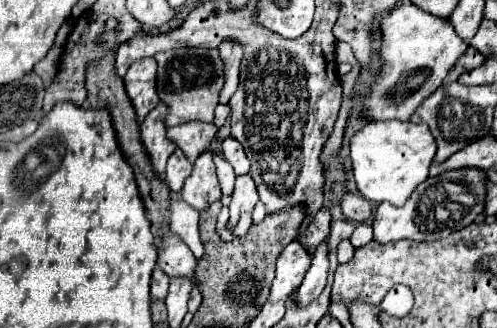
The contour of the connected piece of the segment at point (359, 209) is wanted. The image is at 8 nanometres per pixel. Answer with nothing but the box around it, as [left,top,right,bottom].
[342,193,372,223]

